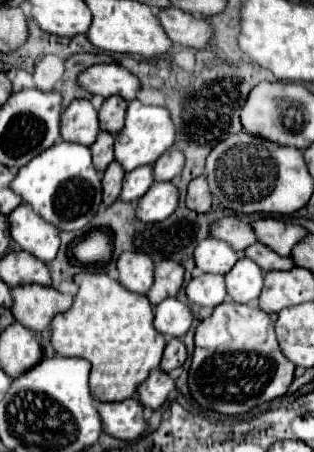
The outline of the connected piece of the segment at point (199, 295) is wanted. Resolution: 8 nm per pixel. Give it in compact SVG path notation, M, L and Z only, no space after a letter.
M202 274L198 278L192 278L186 284L186 296L188 302L198 304L198 306L218 306L226 298L226 288L224 288L224 276L220 274Z

